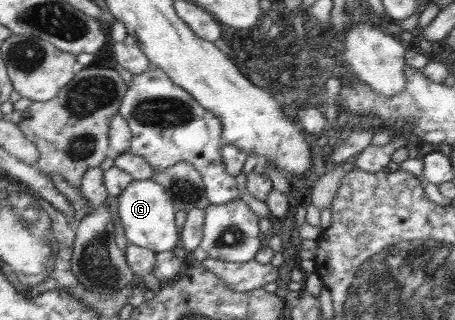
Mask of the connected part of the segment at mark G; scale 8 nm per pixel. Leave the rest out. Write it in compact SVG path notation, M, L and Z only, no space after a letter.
M151 179L132 180L118 196L116 205L118 221L122 223L129 243L156 253L175 251L180 242L180 231L174 222L176 212L166 189Z

